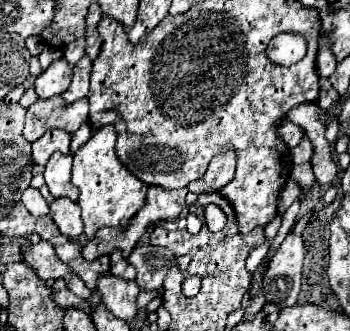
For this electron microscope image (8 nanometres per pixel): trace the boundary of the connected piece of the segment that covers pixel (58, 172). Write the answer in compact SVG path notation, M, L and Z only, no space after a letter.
M52 154L52 158L46 164L44 178L46 178L46 186L54 198L70 198L76 202L78 190L70 182L70 172L72 172L72 156Z

